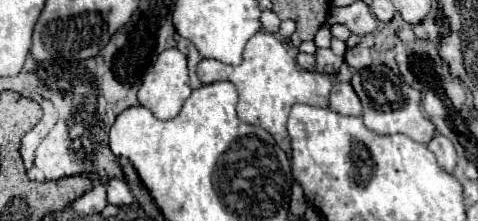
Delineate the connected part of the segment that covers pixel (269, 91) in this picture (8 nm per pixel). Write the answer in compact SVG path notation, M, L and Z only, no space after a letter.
M256 32L242 54L242 62L238 66L226 66L218 60L200 60L196 68L202 84L212 84L218 80L230 80L238 88L238 116L242 122L260 126L268 130L276 144L290 156L292 146L286 132L286 120L290 108L294 104L308 106L328 106L328 96L334 86L332 78L318 72L308 72L296 64L296 58L286 50L286 46L274 38L270 32Z

